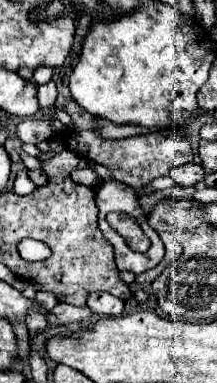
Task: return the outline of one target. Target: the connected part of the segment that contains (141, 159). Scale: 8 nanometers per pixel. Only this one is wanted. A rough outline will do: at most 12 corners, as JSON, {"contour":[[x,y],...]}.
{"contour":[[73,101],[71,151],[141,191],[193,161],[183,135],[101,139],[97,119]]}

